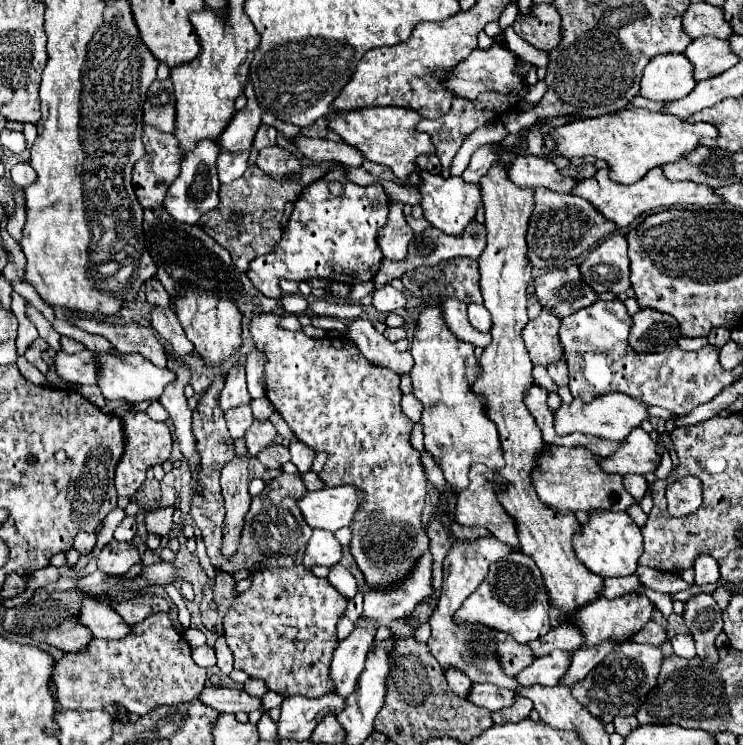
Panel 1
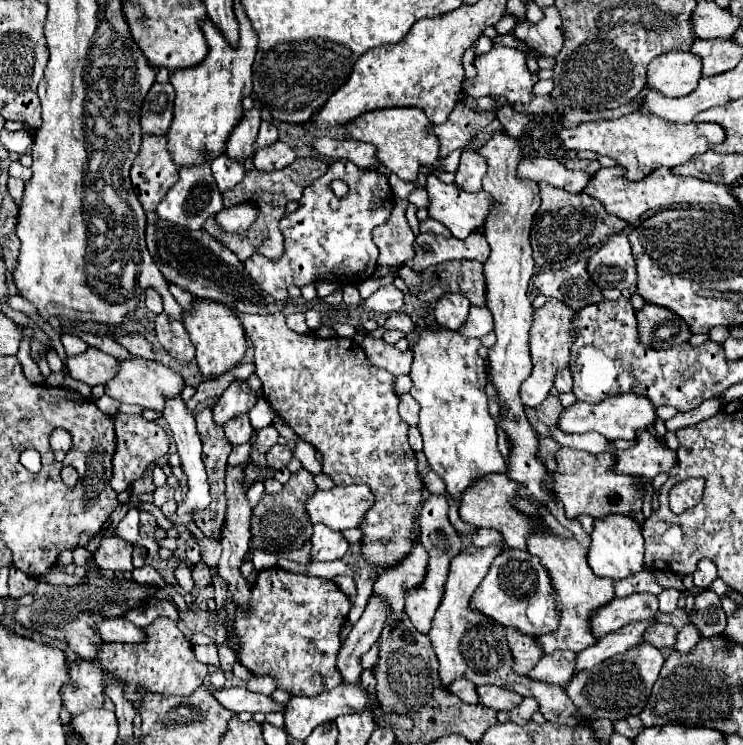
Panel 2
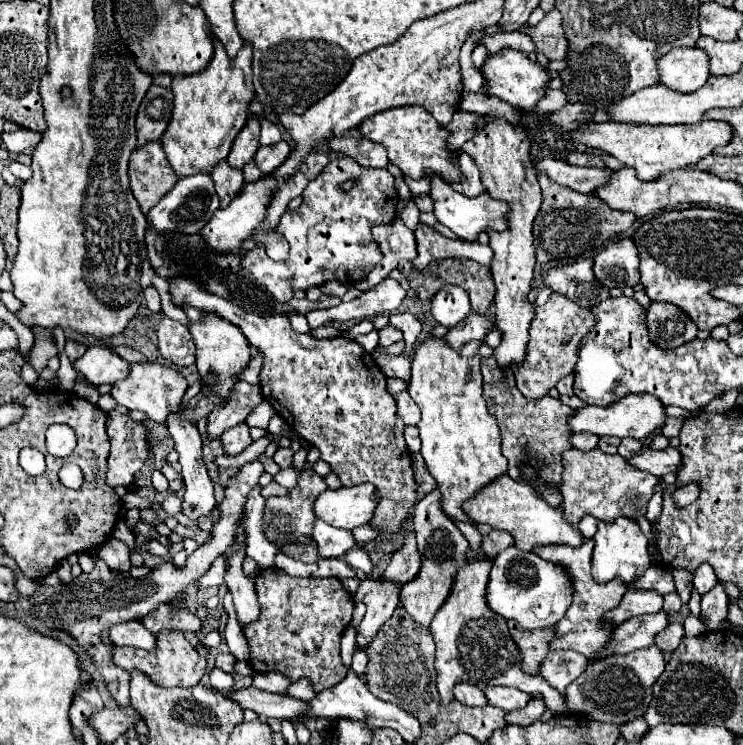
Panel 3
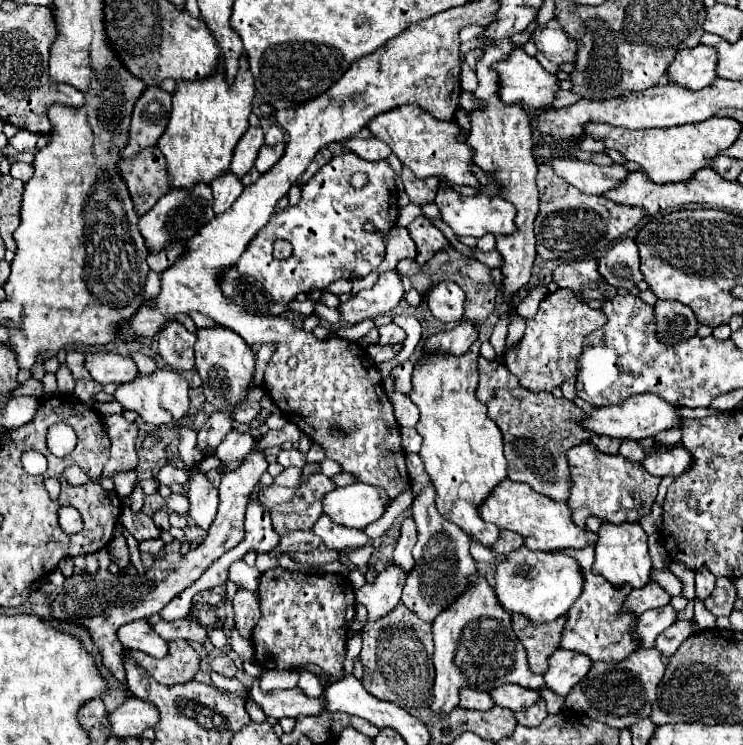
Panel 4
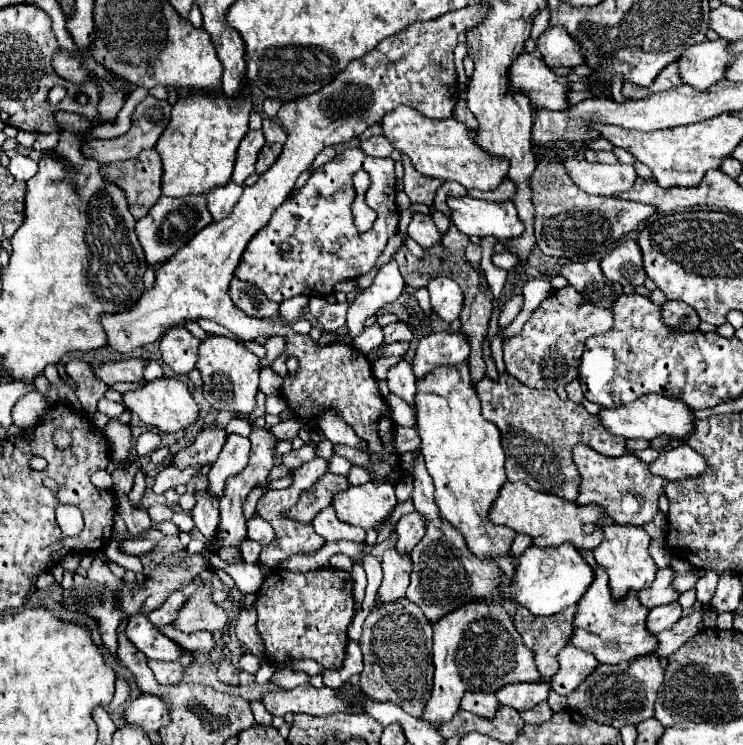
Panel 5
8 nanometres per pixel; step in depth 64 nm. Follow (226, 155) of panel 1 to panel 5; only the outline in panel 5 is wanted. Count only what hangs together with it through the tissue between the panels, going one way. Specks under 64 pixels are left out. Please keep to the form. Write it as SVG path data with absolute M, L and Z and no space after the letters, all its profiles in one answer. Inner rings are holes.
M234 182L208 192L206 200L208 200L208 212L212 214L212 220L214 222L224 220L232 212L232 208L240 200L240 196L242 196L242 188Z

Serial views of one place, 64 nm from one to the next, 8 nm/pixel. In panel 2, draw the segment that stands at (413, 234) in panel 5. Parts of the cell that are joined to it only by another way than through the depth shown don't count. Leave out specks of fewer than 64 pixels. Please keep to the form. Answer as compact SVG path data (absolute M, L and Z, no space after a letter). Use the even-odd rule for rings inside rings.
M420 232L416 236L416 256L406 264L412 270L424 270L428 266L446 262L446 260L478 260L488 258L488 242L484 236L474 232L468 240L444 238L432 232Z

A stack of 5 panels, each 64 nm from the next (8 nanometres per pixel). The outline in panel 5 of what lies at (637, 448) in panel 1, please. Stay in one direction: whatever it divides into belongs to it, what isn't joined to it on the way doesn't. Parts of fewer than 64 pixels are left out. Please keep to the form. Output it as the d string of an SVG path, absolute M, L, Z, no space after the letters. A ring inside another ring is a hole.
M680 444L668 452L660 452L660 456L650 464L650 472L666 480L696 478L702 476L706 468L708 462L688 444Z

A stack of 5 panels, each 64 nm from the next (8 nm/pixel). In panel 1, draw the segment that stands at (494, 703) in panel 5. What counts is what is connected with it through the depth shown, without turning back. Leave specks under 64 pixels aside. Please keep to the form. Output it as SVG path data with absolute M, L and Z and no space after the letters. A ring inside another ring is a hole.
M454 668L446 672L446 680L448 680L448 686L454 694L458 694L460 698L468 698L468 692L472 688L472 682L468 676L464 676L462 672L456 672Z

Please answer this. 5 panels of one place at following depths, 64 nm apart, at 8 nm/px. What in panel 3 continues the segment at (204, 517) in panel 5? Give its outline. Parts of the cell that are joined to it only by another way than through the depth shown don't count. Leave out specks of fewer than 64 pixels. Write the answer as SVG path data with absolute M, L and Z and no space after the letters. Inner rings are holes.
M178 414L168 416L166 424L168 424L168 430L170 430L172 438L174 438L174 444L176 444L174 448L180 454L180 464L182 464L182 476L184 476L184 496L182 496L184 510L182 512L190 520L198 520L202 516L208 516L216 508L214 484L212 484L212 480L208 476L208 470L206 470L206 464L202 460L202 438L200 438L198 428L192 422L188 422L186 418L180 418Z

